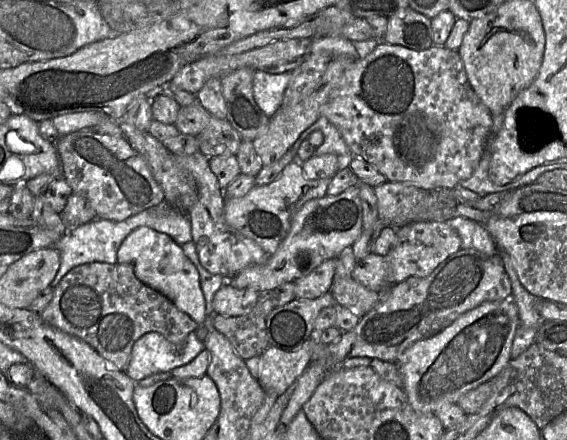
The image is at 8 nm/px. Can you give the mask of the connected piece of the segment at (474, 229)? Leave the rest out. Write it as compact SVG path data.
M459 216L448 219L445 223L457 231L462 240L462 248L475 249L486 255L499 254L495 240L478 222Z

